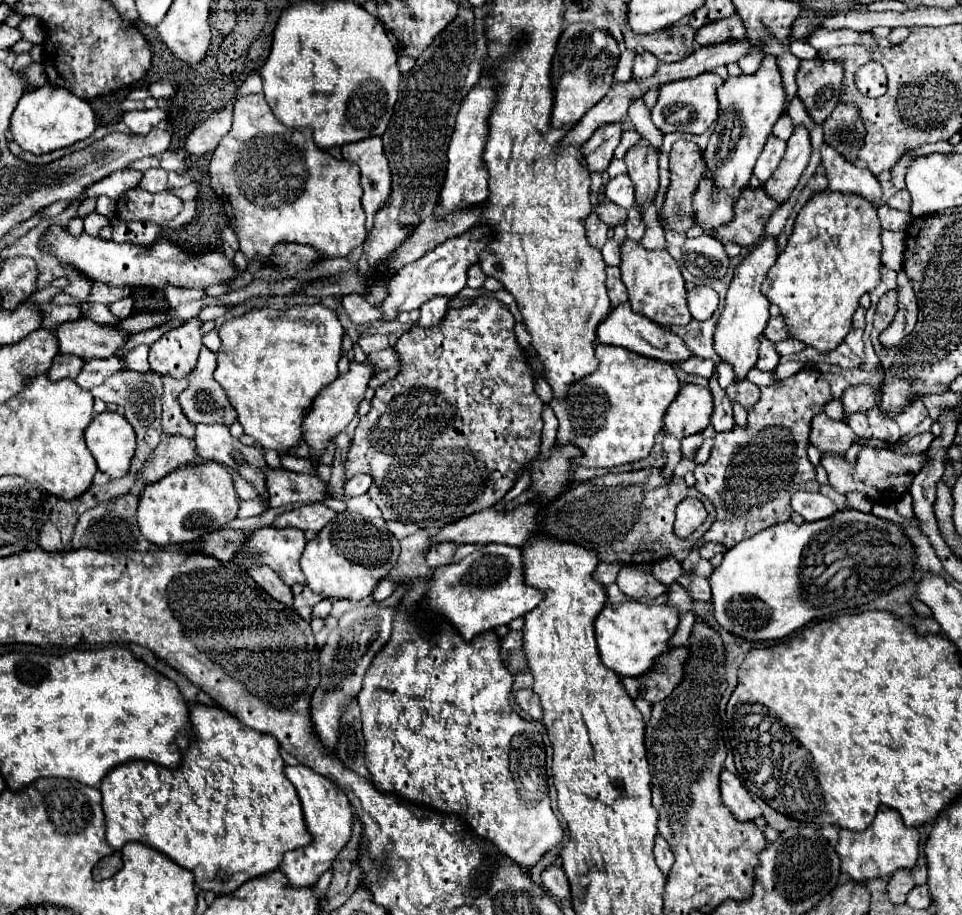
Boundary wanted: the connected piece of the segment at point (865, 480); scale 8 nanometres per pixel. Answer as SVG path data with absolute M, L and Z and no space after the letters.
M861 448L857 454L855 464L849 464L843 454L821 454L823 468L827 470L829 484L841 492L847 494L851 490L857 490L861 494L867 494L871 502L883 502L891 504L897 502L903 494L909 492L913 476L921 470L925 456L923 454L911 454L911 456L897 456L891 450L885 448Z

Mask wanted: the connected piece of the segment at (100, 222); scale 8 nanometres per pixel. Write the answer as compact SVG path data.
M91 212L91 214L87 214L87 216L83 218L83 224L85 224L85 232L87 232L87 234L97 236L103 226L111 224L111 220L105 218L105 216L99 216L99 214L95 214L95 212Z

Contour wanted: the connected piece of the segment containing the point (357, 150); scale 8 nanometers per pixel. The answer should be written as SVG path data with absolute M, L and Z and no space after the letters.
M365 138L363 142L351 142L351 146L341 148L343 158L355 162L361 168L361 188L363 188L363 210L366 215L366 230L373 228L375 210L387 202L391 190L391 172L383 152L381 138Z

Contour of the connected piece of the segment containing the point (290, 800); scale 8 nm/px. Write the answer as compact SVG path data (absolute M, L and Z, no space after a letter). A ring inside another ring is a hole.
M207 704L191 706L189 724L191 724L191 732L195 734L195 738L191 740L191 744L185 750L181 750L183 760L181 760L179 768L165 768L165 766L159 766L159 764L153 764L153 762L131 760L131 762L127 762L123 766L115 766L103 778L99 790L103 794L101 806L103 806L103 812L105 812L106 840L109 842L109 846L113 846L115 850L119 850L125 842L143 842L143 844L163 852L165 856L169 856L179 866L183 866L189 872L193 872L195 874L195 882L197 882L197 886L201 890L211 890L215 894L231 894L243 882L277 870L281 860L283 860L283 854L287 850L295 850L295 848L307 846L311 842L311 836L305 830L305 822L303 822L303 812L301 812L301 802L299 802L297 790L293 788L293 784L285 776L285 762L283 762L283 758L279 754L279 742L273 736L255 732L255 730L243 726L237 718L233 718L225 710L219 710L219 708L213 708L213 706L207 706Z

